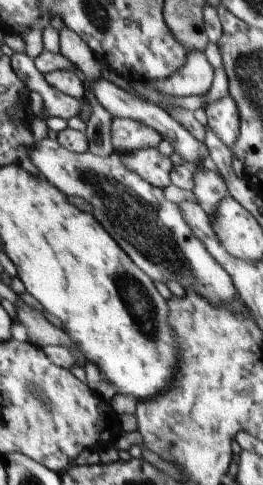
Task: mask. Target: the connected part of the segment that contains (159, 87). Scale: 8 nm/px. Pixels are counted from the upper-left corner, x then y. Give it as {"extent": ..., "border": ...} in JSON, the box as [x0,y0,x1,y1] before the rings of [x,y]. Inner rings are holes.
{"extent":[150,49,214,97],"border":[[[194,49],[180,70],[170,78],[153,79],[150,86],[163,95],[189,97],[206,95],[213,83],[214,69],[206,59],[204,51]]]}

